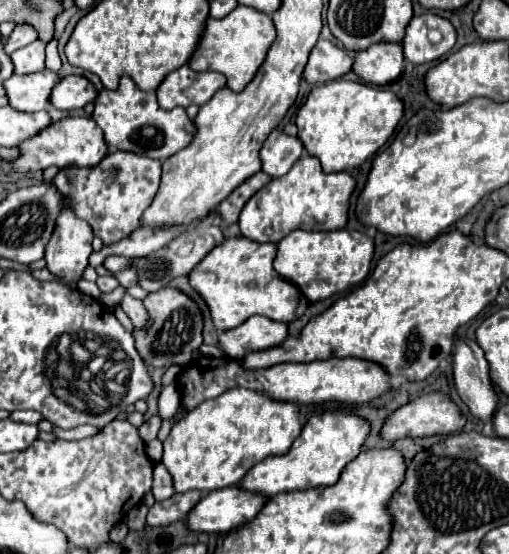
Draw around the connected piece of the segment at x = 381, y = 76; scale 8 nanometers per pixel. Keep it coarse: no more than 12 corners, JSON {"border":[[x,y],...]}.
{"border":[[400,43],[358,51],[354,73],[388,85],[404,71]]}

